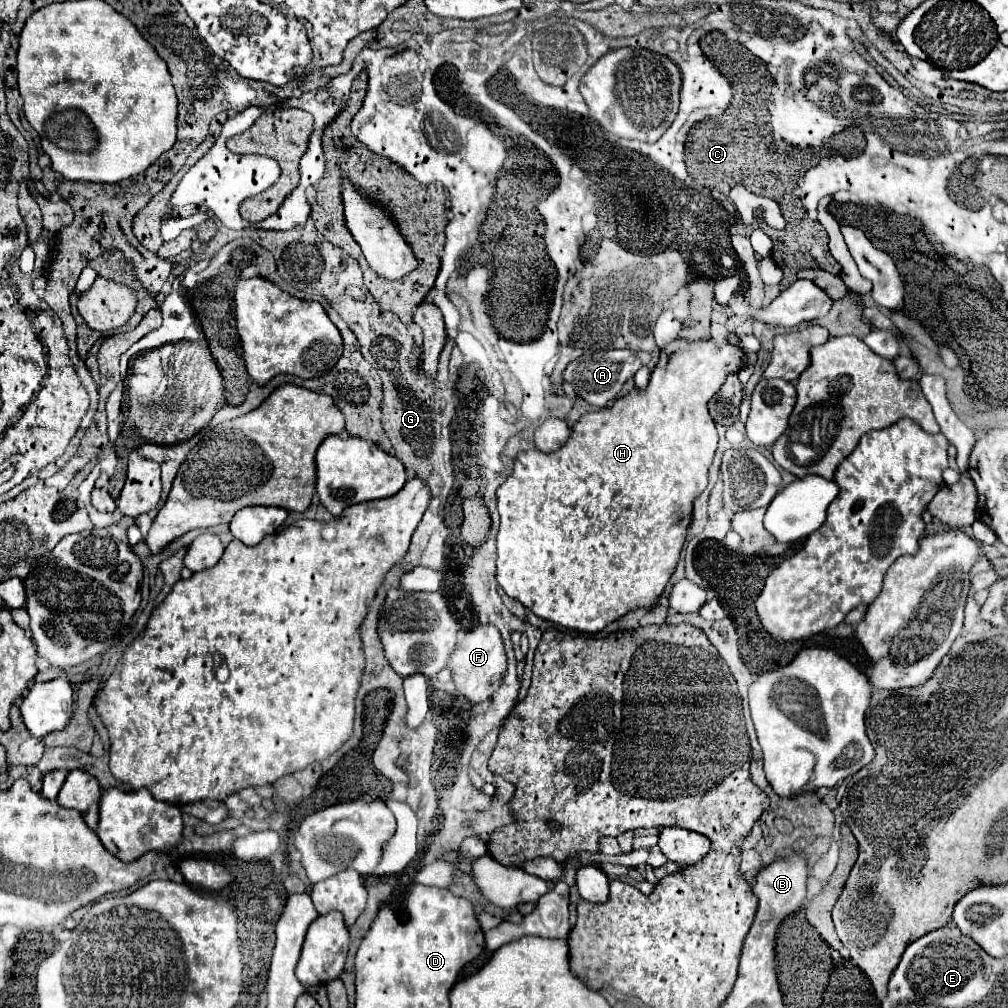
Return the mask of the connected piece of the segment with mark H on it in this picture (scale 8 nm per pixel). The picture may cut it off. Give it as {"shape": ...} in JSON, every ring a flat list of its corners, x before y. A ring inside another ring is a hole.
{"shape":[[673,340,661,350,659,364,655,366,649,386,643,392,631,390,627,396,615,400,611,408,581,416,579,422,573,424,573,434,569,436,569,440,553,454,545,454,539,450,519,452,519,456,515,458,513,474,497,490,497,510,501,516,501,526,497,534,497,582,507,592,507,596,519,600,525,608,529,608,539,618,557,622,565,628,583,630,583,632,599,632,607,624,615,622,617,618,625,616,635,608,653,606,677,566,679,552,683,548,687,528,693,518,693,502,707,486,707,470,711,466,719,442,713,418,707,412,707,402,719,390,725,376,739,372,741,368,743,368,743,360,739,352,729,344,717,346,713,340,697,340,697,342]]}

